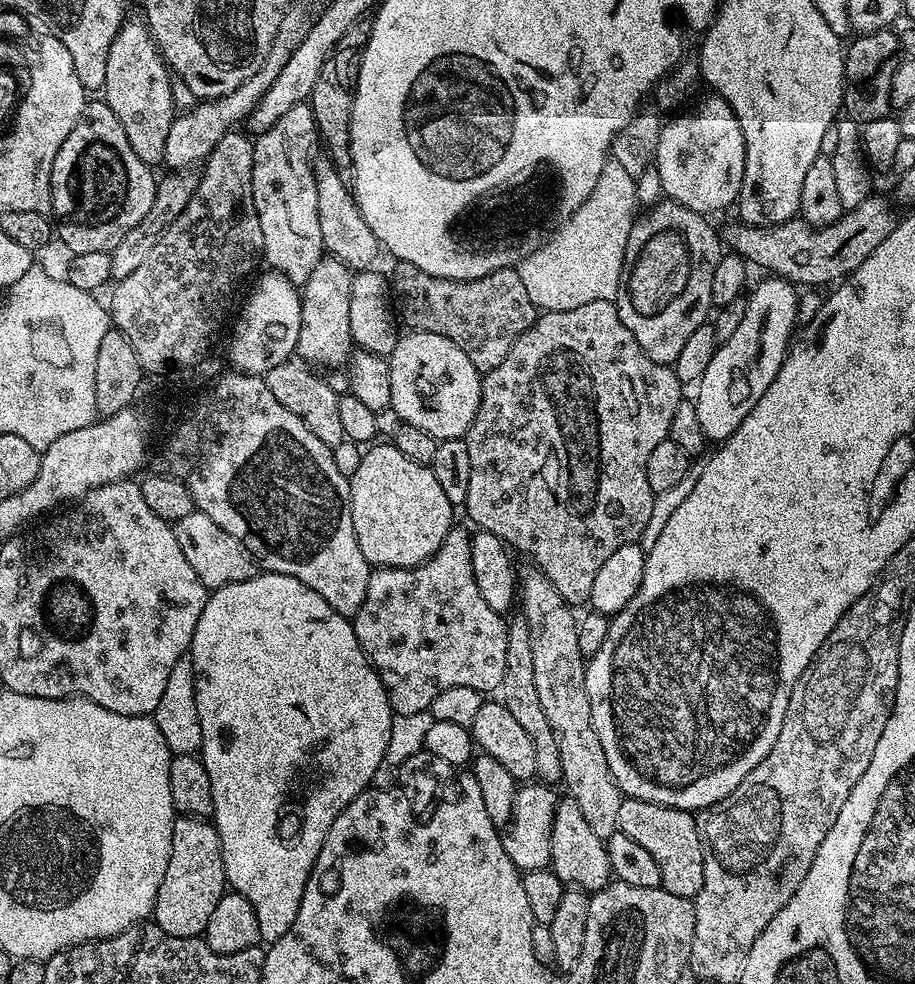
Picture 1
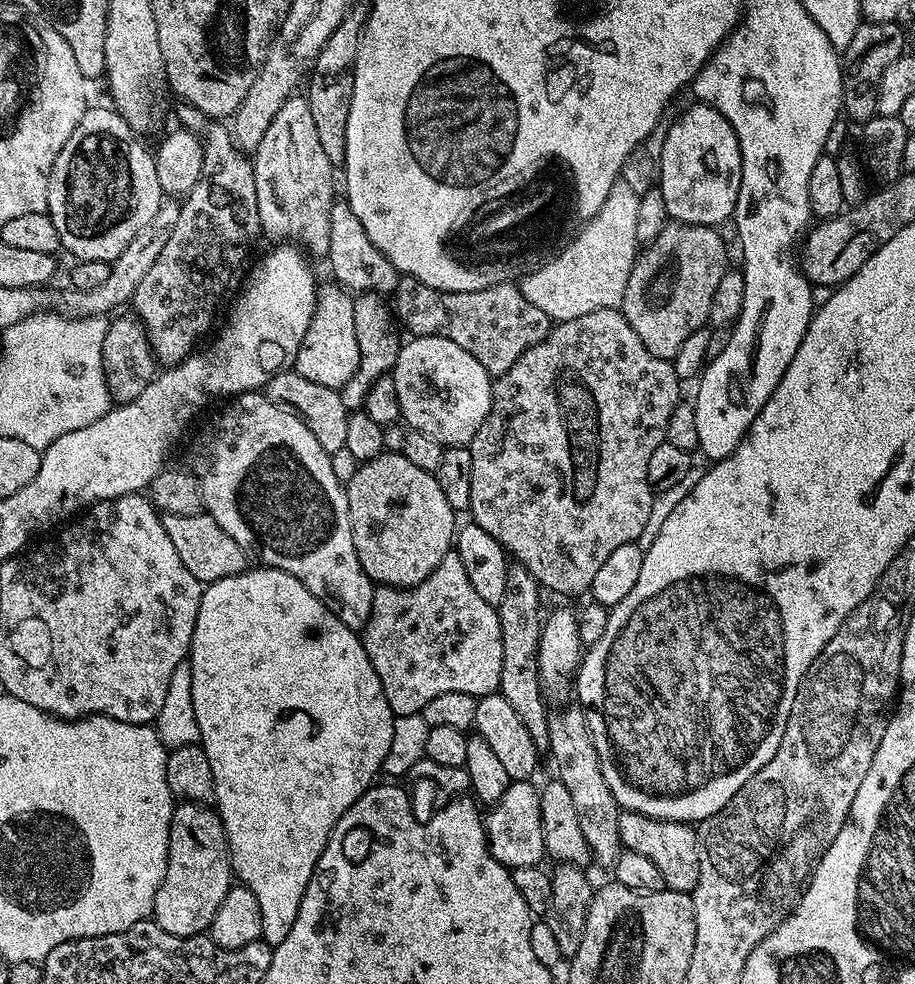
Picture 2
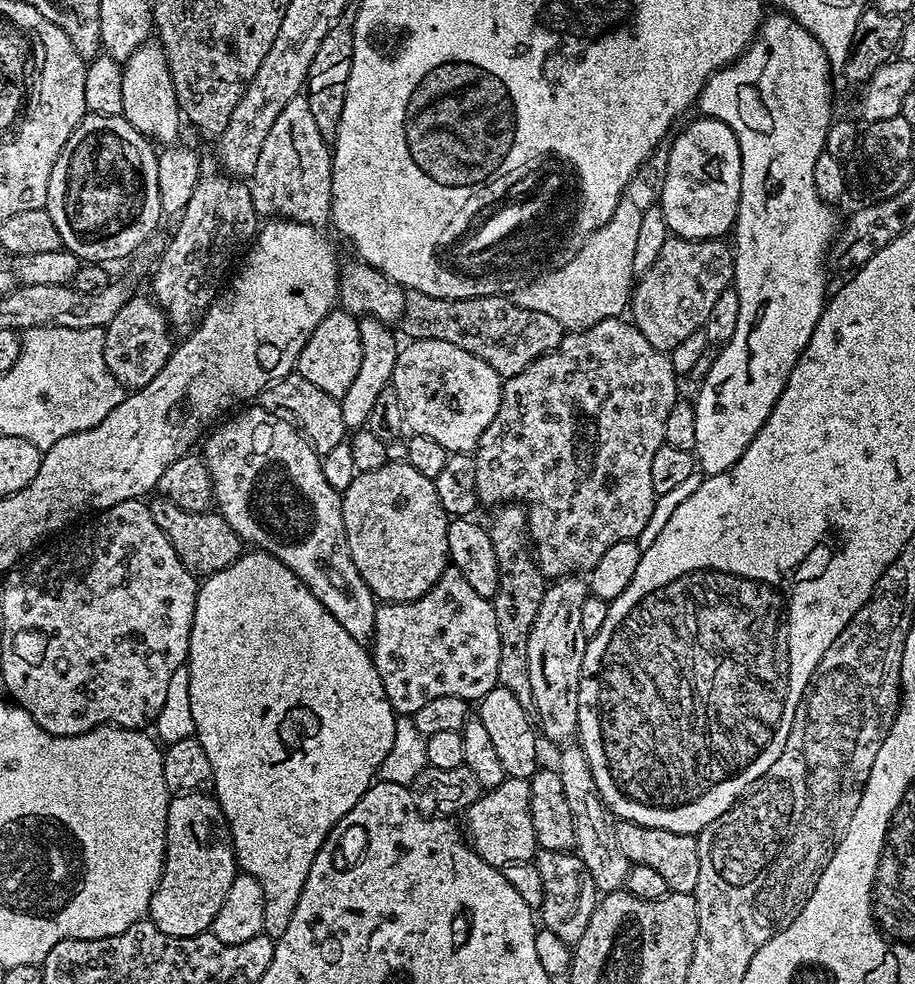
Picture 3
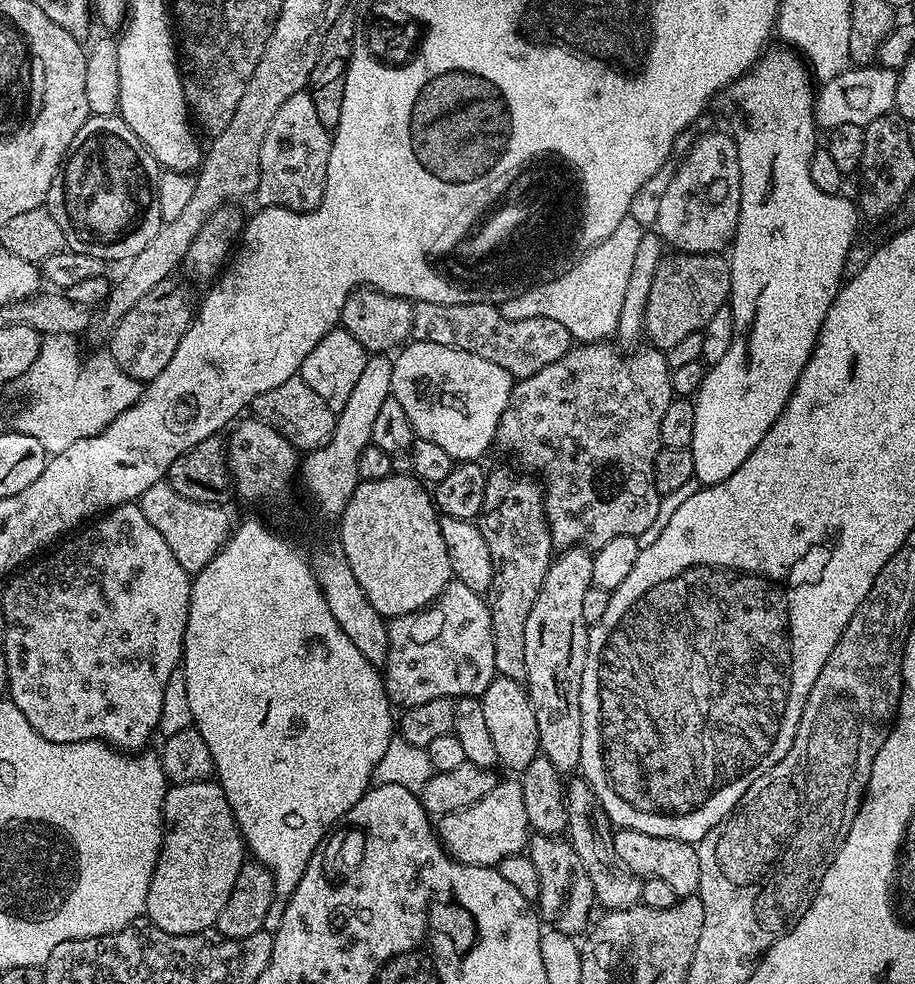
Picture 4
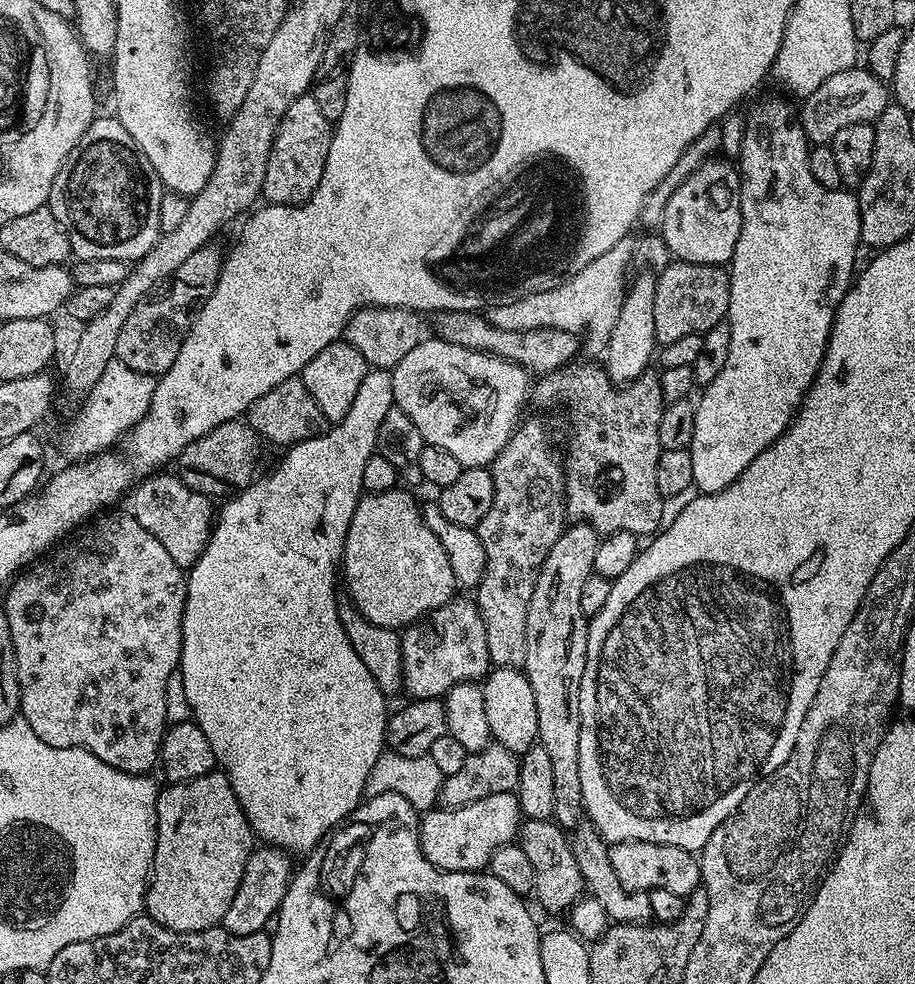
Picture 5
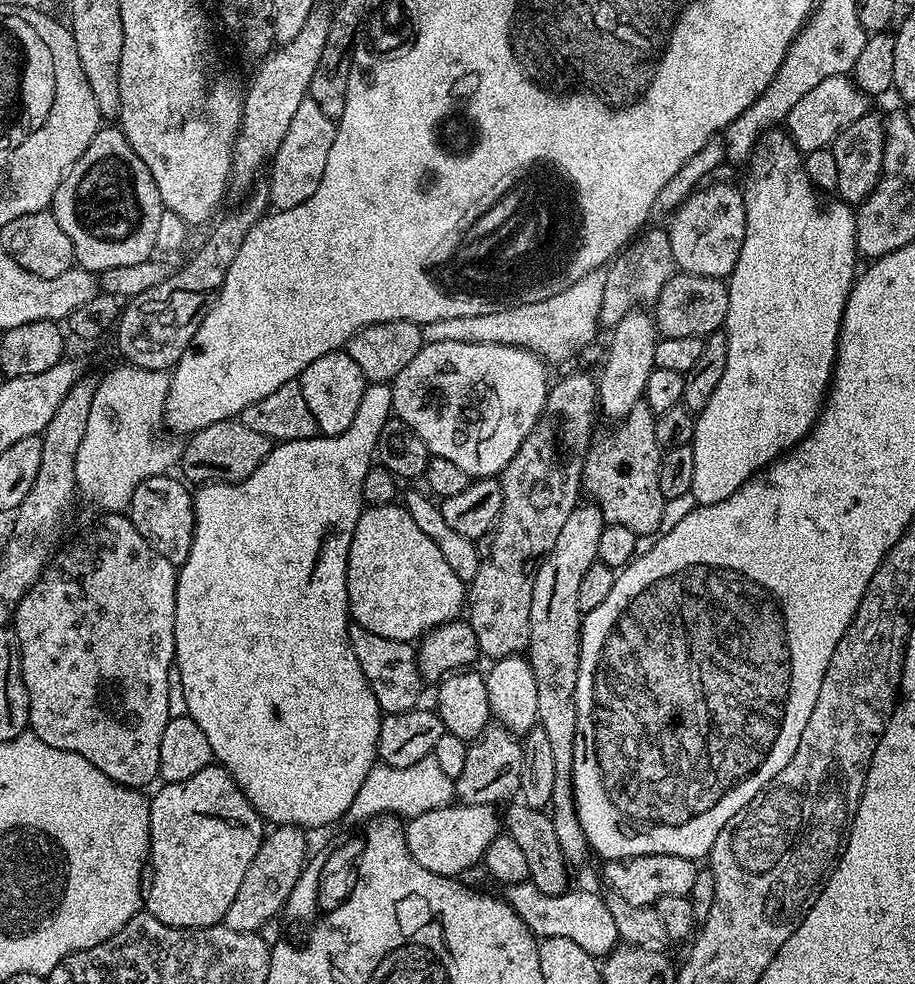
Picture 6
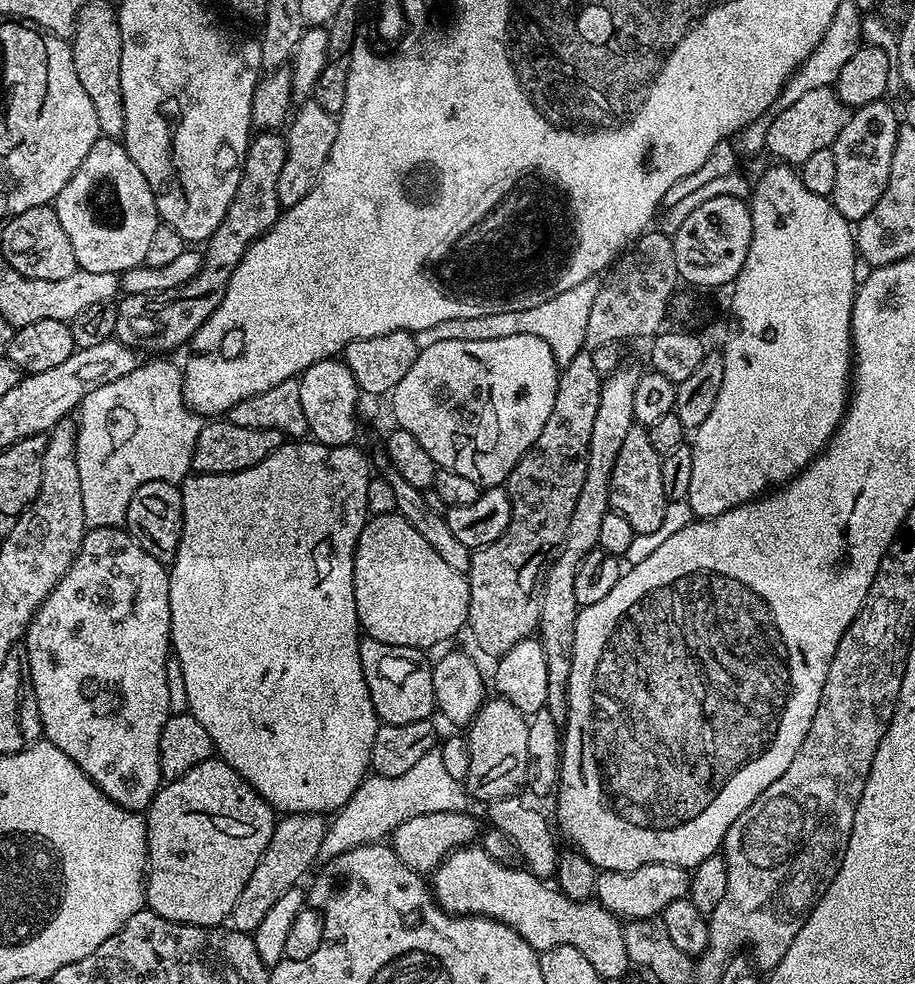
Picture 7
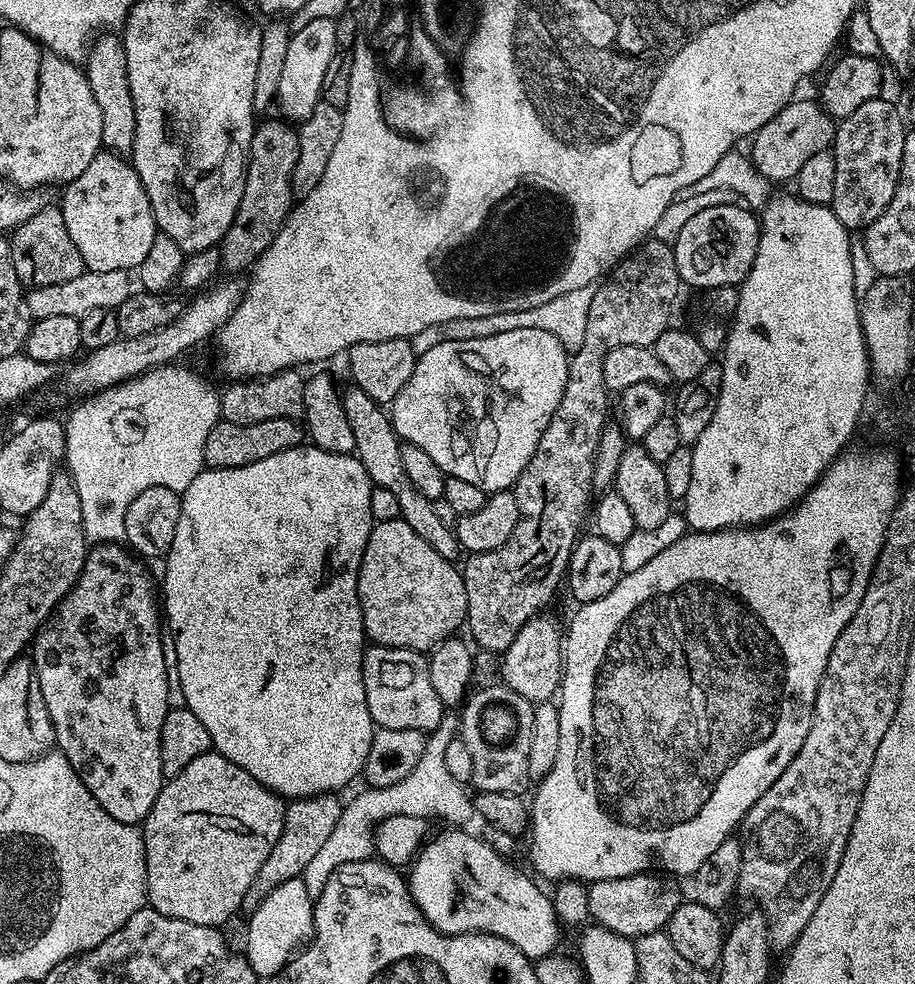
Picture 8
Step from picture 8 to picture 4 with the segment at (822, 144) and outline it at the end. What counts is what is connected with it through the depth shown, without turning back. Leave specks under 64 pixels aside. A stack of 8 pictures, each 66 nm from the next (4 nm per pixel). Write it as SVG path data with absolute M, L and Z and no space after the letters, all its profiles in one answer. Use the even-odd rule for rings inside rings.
M849 66L836 78L821 83L815 93L817 125L824 130L831 130L843 123L853 123L863 128L865 124L874 122L874 118L882 118L896 107L897 75L894 68Z

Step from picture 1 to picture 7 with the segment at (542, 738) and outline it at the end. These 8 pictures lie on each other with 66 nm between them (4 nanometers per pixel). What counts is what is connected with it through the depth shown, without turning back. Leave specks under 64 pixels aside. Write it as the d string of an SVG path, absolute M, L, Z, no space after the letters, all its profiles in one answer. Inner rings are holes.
M591 351L580 352L569 364L560 368L560 381L554 398L554 410L542 426L542 434L531 450L514 466L506 481L512 521L496 542L482 546L472 552L472 561L466 573L470 586L470 610L467 631L472 631L476 644L491 658L499 658L506 650L518 646L518 642L529 639L540 627L540 586L542 577L553 559L554 553L563 545L566 526L574 514L574 502L578 502L578 490L586 478L586 458L590 446L590 433L594 427L594 414L598 414L598 398L602 374L594 370Z

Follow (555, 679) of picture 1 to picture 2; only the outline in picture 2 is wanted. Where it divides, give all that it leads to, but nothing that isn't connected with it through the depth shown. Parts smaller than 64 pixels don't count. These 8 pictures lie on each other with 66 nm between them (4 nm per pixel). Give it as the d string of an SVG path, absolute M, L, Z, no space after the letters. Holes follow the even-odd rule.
M579 706L568 708L565 712L553 711L548 717L548 747L552 760L556 763L555 775L570 790L574 806L578 806L578 823L582 825L582 834L586 837L588 850L593 861L611 866L616 863L622 850L618 834L618 818L622 811L620 804L610 794L606 778L602 778L602 766L594 738L588 729L584 710Z

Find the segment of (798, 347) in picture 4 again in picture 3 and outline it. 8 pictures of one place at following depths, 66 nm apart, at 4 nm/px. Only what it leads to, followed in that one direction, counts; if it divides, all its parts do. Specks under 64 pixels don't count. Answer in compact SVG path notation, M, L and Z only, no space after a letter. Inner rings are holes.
M787 14L779 15L765 15L759 30L756 32L756 37L748 44L748 49L737 60L726 65L725 68L719 68L706 81L700 91L698 101L698 108L701 108L699 111L703 115L713 116L715 120L726 122L726 126L730 126L730 130L734 130L734 138L738 138L738 150L742 158L742 190L740 191L738 214L736 215L734 229L736 244L734 243L734 263L732 266L734 287L738 294L738 327L734 330L734 338L730 338L730 342L720 348L714 366L711 367L704 380L698 384L700 393L694 396L694 407L696 409L696 417L694 418L696 450L694 455L698 461L699 471L704 476L713 476L731 470L734 462L738 462L738 458L742 458L746 446L750 446L750 442L754 442L754 438L758 434L758 430L762 430L766 418L770 418L770 410L774 410L774 402L778 402L778 398L790 378L790 370L794 370L802 350L806 350L806 346L810 342L810 334L814 334L814 326L818 326L818 318L822 314L826 303L824 264L826 268L828 250L832 247L832 241L838 231L838 220L836 224L836 216L832 213L834 211L833 205L827 204L814 190L814 162L818 162L818 158L824 153L827 130L834 119L834 113L832 113L832 75L834 75L834 72L828 63L823 46L794 17Z

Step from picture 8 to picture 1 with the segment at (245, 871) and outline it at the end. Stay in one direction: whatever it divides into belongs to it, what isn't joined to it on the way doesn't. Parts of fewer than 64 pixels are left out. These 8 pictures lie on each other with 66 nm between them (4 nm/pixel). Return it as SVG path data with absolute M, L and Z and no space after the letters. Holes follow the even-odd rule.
M177 815L176 821L172 824L170 862L166 866L166 874L162 874L162 886L158 886L154 923L162 930L166 930L166 934L171 936L203 937L206 922L210 922L210 914L214 914L214 906L218 906L218 902L224 897L225 891L222 842L218 838L215 823L199 816Z

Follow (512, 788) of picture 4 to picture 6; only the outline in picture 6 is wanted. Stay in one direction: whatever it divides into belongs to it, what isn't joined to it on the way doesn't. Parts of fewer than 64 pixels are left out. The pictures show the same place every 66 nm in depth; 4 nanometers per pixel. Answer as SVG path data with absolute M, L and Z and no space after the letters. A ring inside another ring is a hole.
M453 802L446 808L438 810L426 810L426 814L418 814L407 821L404 837L408 843L410 854L418 866L426 866L430 874L450 876L453 878L463 877L463 872L471 870L475 864L483 861L487 847L494 842L496 836L502 832L502 816L491 804L461 804Z

